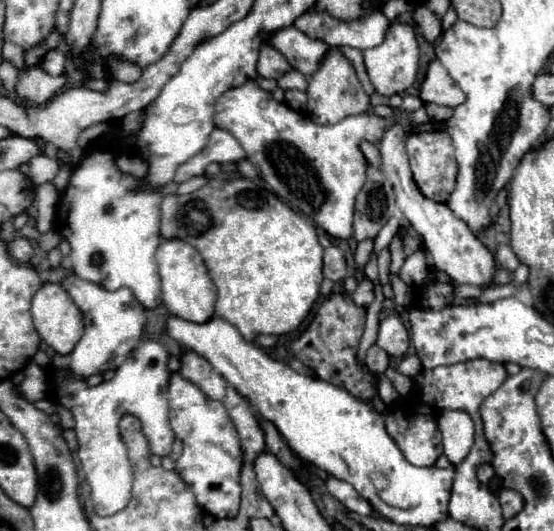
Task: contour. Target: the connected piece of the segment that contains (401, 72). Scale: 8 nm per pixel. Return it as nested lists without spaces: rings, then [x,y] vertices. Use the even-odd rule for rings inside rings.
[[[393,23],[387,31],[387,37],[381,45],[373,47],[373,49],[365,49],[363,51],[365,57],[365,67],[371,82],[377,93],[381,95],[395,95],[395,93],[403,93],[405,89],[409,89],[413,85],[413,81],[417,79],[417,65],[419,65],[419,45],[415,39],[415,31],[411,25],[403,25],[403,23]]]

